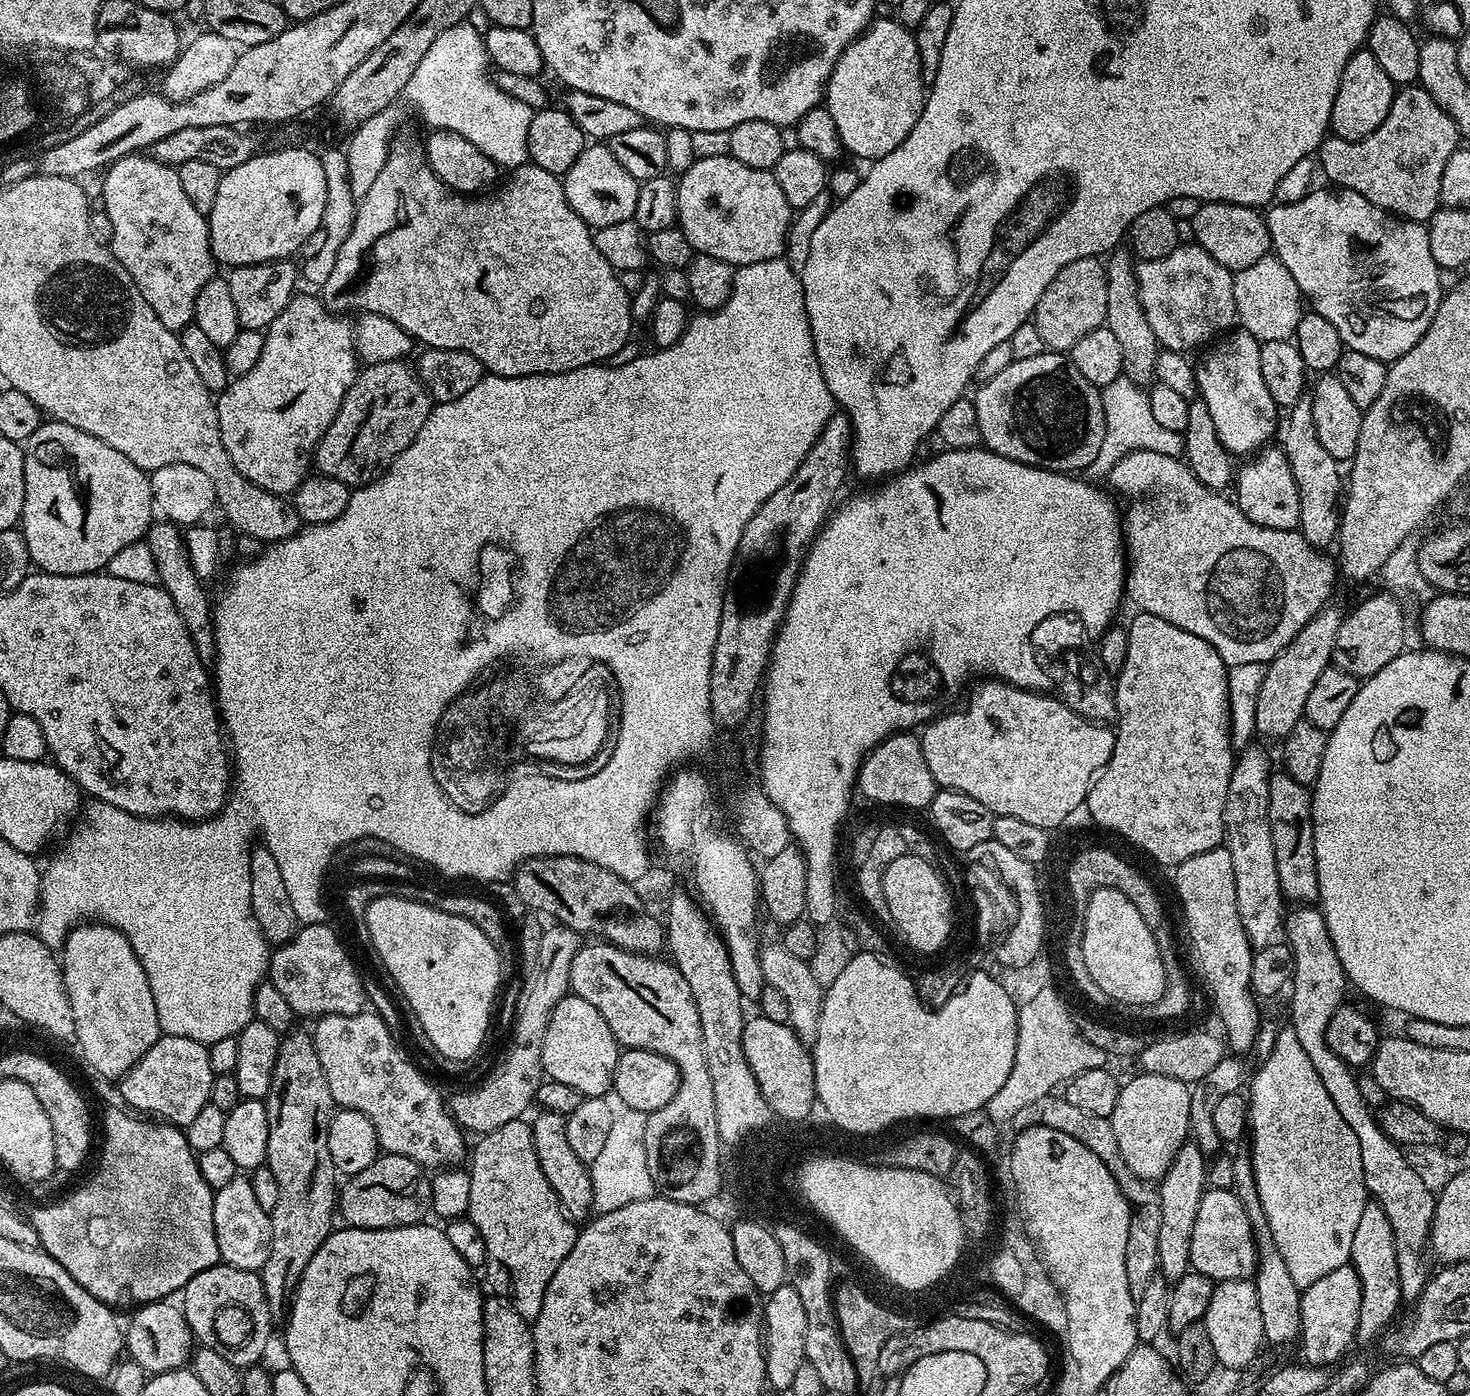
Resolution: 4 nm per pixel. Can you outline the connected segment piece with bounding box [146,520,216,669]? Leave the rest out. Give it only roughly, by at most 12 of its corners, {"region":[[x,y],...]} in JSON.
{"region":[[155,521],[146,547],[204,668],[216,664],[212,602],[185,535]]}

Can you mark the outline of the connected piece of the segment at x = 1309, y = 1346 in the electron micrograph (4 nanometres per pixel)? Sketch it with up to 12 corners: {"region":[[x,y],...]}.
{"region":[[1347,1263],[1301,1291],[1303,1363],[1357,1343],[1362,1282]]}

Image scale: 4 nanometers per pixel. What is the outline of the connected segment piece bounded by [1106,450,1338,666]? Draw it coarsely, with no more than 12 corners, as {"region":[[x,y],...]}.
{"region":[[1179,456],[1108,471],[1126,596],[1267,665],[1338,564]]}

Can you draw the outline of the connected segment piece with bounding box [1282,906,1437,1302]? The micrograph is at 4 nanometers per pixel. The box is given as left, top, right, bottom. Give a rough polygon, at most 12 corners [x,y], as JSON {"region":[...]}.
{"region":[[1323,912],[1283,917],[1290,1026],[1394,1230],[1400,1291],[1428,1285],[1437,1193],[1381,1130],[1326,1026],[1350,981]]}

